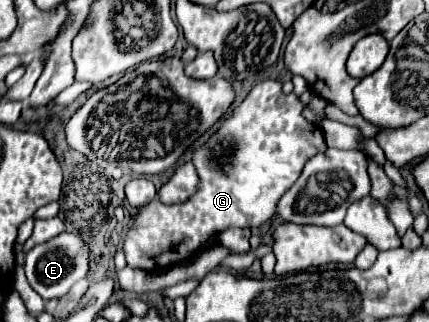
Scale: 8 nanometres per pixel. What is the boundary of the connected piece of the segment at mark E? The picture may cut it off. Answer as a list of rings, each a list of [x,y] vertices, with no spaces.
[[[63,231],[57,237],[35,245],[25,257],[25,273],[31,287],[45,299],[63,297],[79,279],[89,273],[91,265],[91,245],[75,231]]]

